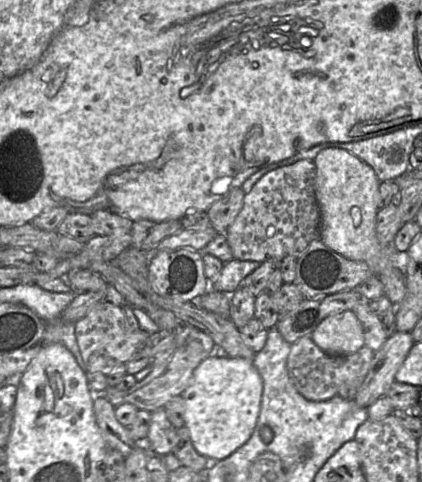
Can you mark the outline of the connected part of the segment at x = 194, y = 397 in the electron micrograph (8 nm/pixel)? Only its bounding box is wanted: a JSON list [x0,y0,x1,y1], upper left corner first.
[181,357,263,462]

